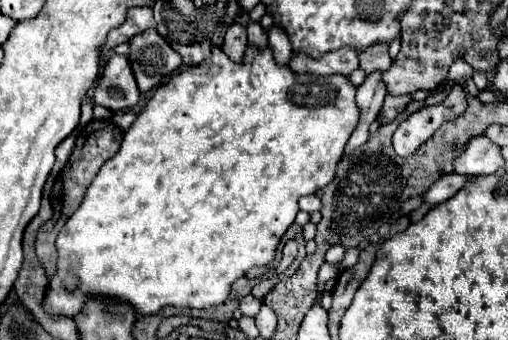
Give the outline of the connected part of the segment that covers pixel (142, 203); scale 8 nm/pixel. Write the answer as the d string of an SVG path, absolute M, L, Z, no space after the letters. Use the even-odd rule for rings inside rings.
M248 46L244 54L244 62L232 62L220 48L212 50L212 56L198 66L190 66L184 72L174 74L166 84L158 86L154 96L148 100L144 110L136 116L132 126L124 132L122 146L114 158L110 158L92 180L80 208L66 220L62 230L56 238L58 248L58 270L50 278L44 294L44 312L50 316L66 316L74 318L80 314L84 302L88 298L114 298L126 302L134 308L140 316L150 316L160 312L164 306L178 306L178 308L208 308L222 304L232 284L244 276L254 264L270 264L276 252L276 246L284 232L294 224L298 214L298 198L306 194L314 194L322 186L326 186L334 178L336 164L344 152L348 138L352 136L358 124L358 106L354 102L356 88L348 82L346 76L330 76L320 78L314 74L294 74L288 66L278 66L272 58L270 48L264 52Z

